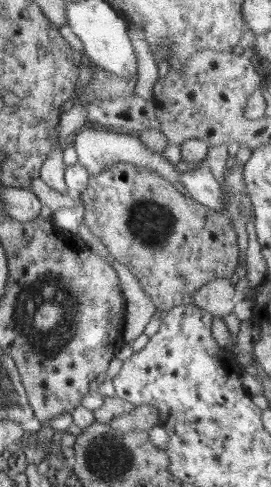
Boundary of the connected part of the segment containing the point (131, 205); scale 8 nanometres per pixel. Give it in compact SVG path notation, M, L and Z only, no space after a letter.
M118 163L116 166L108 168L108 170L100 172L100 174L89 175L88 188L85 188L81 193L85 202L83 221L89 226L93 235L104 244L105 249L111 253L113 259L118 264L127 267L132 272L132 275L138 279L138 283L143 289L143 292L146 292L146 295L152 300L157 310L168 312L172 308L181 305L191 305L193 294L204 284L207 284L212 277L231 278L235 273L240 248L238 248L235 227L228 216L213 212L208 206L196 202L190 194L181 194L174 187L173 183L164 180L164 178L160 178L160 174L157 174L150 168L138 168L134 164Z

